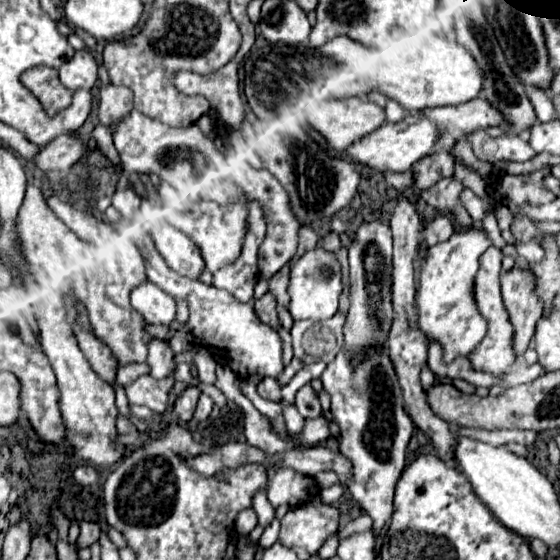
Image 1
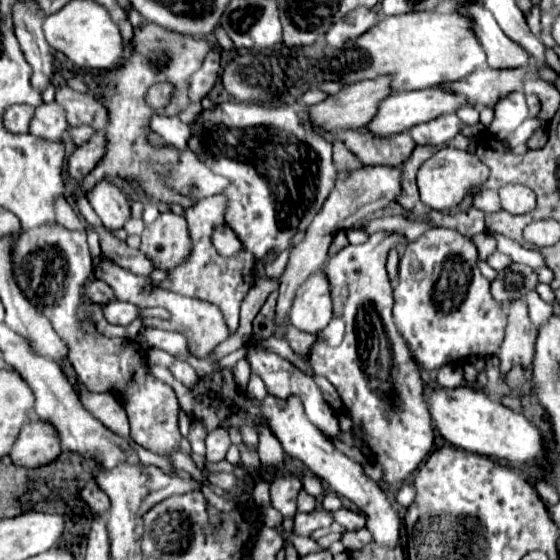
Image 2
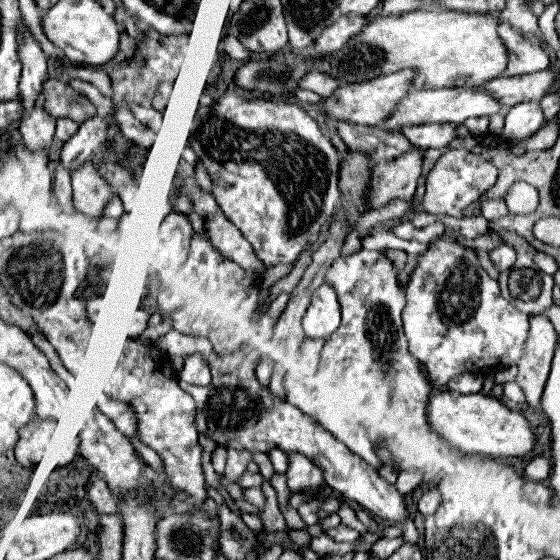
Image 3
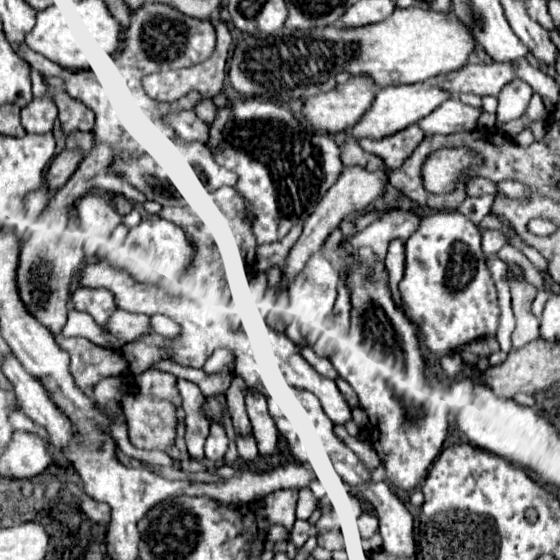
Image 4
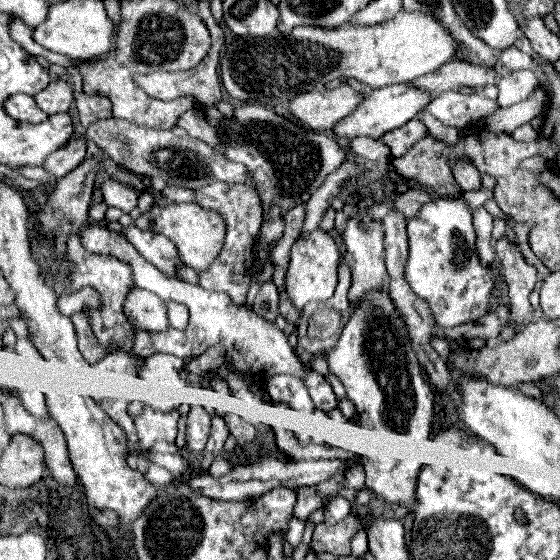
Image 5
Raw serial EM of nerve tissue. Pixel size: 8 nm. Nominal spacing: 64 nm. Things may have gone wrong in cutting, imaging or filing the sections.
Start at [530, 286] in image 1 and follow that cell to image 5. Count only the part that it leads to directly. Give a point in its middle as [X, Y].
[522, 276]

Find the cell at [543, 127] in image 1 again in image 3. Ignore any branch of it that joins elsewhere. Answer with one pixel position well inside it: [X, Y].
[524, 119]

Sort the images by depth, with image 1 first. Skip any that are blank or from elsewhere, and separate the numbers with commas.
1, 5, 4, 2, 3

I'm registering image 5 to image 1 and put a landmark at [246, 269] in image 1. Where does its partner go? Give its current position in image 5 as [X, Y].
[240, 264]

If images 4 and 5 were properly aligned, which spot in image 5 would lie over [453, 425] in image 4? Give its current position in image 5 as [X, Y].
[441, 414]

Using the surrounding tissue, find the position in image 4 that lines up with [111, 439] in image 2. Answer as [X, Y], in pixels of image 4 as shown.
[107, 448]

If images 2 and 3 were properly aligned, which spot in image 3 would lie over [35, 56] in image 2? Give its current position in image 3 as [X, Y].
[27, 52]

